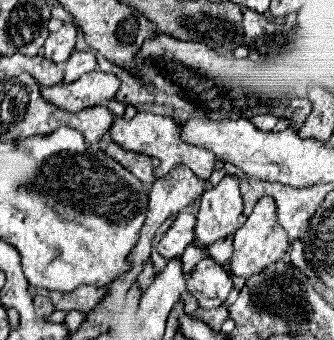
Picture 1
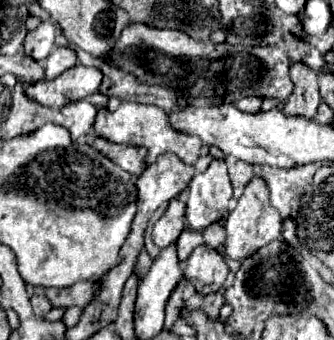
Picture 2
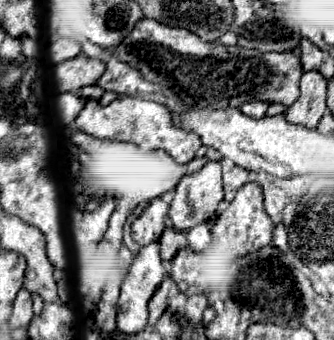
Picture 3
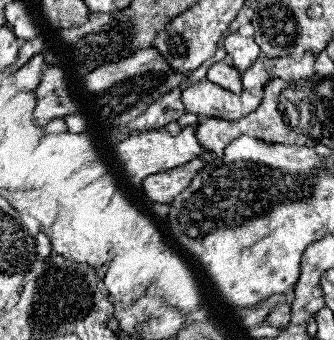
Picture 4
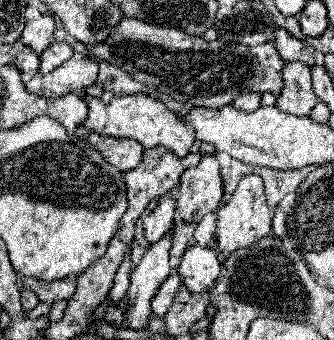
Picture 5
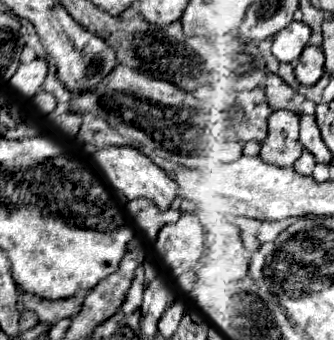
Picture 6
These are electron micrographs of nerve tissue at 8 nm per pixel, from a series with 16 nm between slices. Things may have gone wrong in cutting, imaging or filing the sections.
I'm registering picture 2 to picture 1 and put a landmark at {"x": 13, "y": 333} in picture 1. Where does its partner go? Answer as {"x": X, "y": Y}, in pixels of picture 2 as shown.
{"x": 13, "y": 334}

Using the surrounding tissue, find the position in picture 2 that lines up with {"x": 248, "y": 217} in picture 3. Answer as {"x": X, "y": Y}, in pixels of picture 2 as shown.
{"x": 257, "y": 211}

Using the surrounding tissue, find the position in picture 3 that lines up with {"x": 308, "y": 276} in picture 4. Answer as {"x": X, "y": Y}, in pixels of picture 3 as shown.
{"x": 38, "y": 257}

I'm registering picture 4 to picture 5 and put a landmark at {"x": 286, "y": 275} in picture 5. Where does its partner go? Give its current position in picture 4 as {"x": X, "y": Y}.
{"x": 44, "y": 293}

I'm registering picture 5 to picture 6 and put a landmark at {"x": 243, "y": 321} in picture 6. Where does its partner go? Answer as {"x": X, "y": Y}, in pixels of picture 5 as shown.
{"x": 268, "y": 278}

